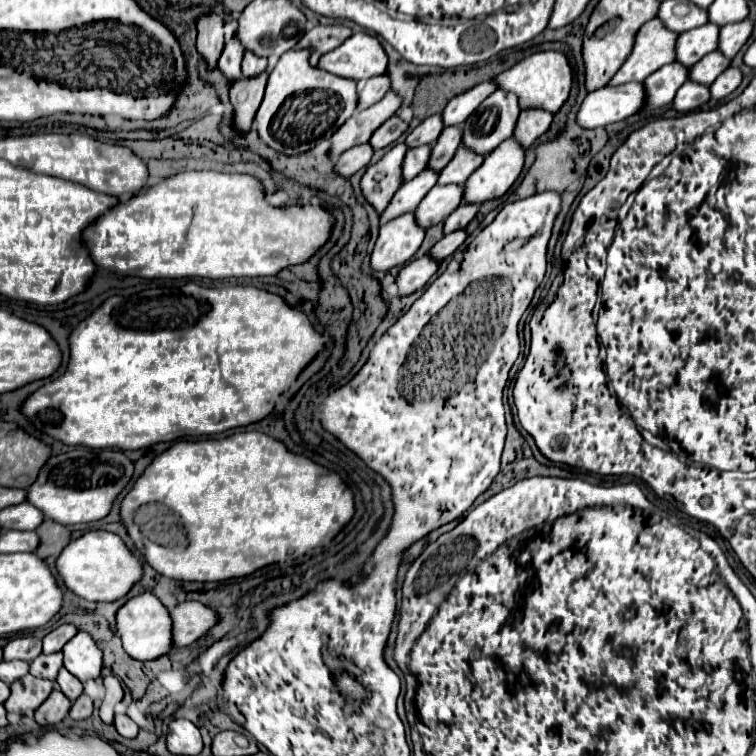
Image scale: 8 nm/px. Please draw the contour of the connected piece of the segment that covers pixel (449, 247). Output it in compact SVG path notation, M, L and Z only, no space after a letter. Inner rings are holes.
M457 230L455 234L447 234L445 238L441 238L441 240L427 252L427 256L433 258L435 262L445 260L445 258L449 258L449 256L465 242L465 238L467 238L467 234L465 234L463 230Z

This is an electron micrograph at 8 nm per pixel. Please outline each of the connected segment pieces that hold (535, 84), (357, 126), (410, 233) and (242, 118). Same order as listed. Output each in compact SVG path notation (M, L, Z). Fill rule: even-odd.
M555 50L531 54L531 56L523 58L521 62L517 62L515 66L511 66L509 70L505 70L493 78L493 82L499 90L513 92L519 98L521 110L541 108L541 110L549 110L549 112L557 112L561 108L561 104L567 100L571 80L573 80L573 72L571 72L567 58Z
M387 92L385 98L379 100L375 106L355 112L331 136L331 146L327 150L327 156L331 160L337 160L339 154L343 154L345 150L349 150L357 144L365 144L367 138L371 138L371 134L375 132L375 128L379 128L387 118L391 118L395 114L399 104L401 104L401 98L395 92Z
M413 212L393 218L379 228L377 242L373 246L369 266L373 272L385 272L395 266L407 264L421 246L425 230L413 220Z
M267 72L259 78L241 78L241 82L235 82L229 90L229 100L235 110L233 118L233 130L239 136L245 136L251 130L251 122L255 116L255 110L259 108L259 102L263 100L263 90L267 82Z

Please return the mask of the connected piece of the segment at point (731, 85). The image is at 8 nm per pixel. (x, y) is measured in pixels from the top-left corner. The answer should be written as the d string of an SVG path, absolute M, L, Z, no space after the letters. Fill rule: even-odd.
M729 66L729 68L727 68L725 72L721 72L721 74L717 76L717 80L709 86L711 98L713 98L713 100L721 100L721 98L729 96L739 84L741 84L741 70Z

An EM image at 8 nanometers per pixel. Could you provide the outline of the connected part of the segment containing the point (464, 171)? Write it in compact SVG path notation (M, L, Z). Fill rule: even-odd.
M463 146L457 148L453 160L439 172L437 186L447 186L447 184L463 184L473 170L477 170L483 162L483 156L471 154L471 150L463 150Z

